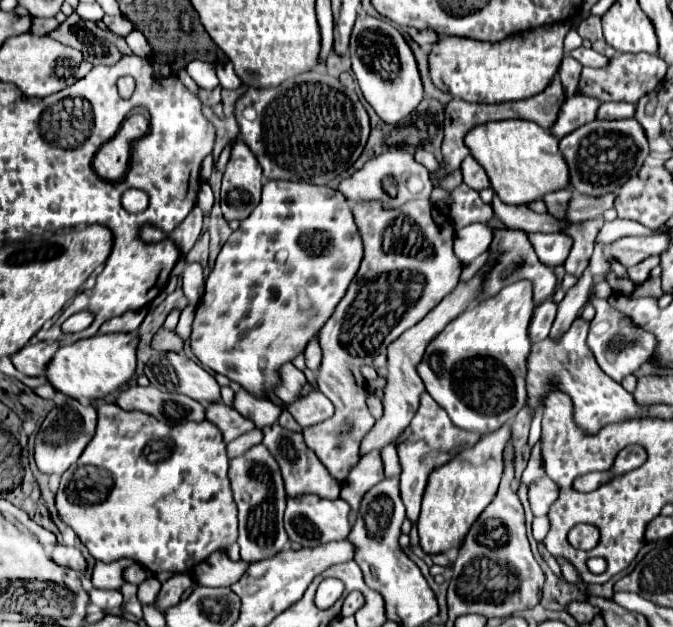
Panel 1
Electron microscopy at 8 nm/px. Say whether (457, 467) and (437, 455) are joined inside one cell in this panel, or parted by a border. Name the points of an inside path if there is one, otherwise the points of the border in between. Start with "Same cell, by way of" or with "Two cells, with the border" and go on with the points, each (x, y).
Two cells, with the border (424, 494), (430, 472), (433, 472), (434, 468), (442, 467), (454, 456), (457, 456), (458, 452), (473, 447), (474, 444), (478, 443), (481, 436)

